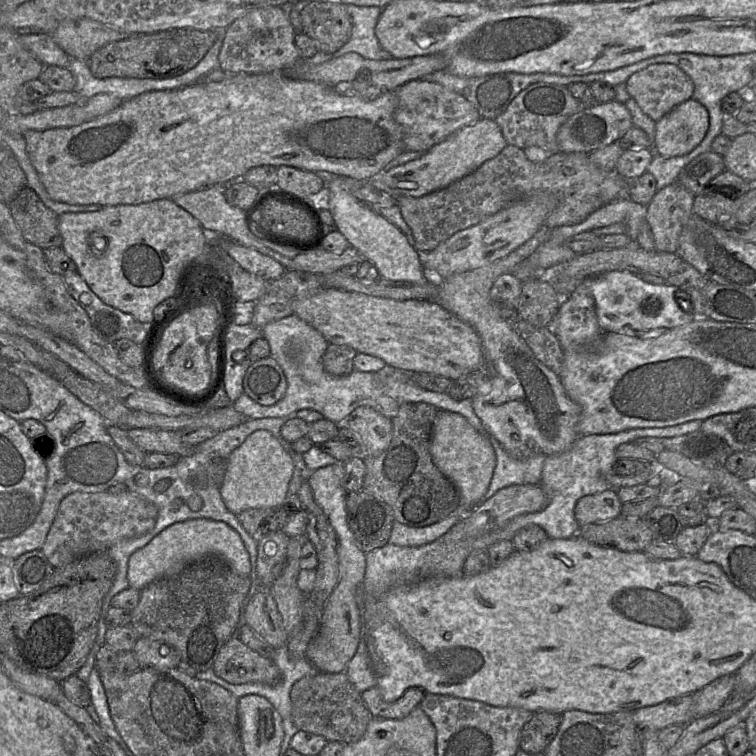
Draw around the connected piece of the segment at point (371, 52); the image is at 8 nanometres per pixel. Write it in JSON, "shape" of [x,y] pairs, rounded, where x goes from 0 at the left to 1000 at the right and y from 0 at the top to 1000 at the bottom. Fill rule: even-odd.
{"shape":[[[458,5],[458,12],[466,25],[466,42],[462,53],[440,70],[433,71],[422,67],[410,77],[399,78],[414,85],[426,85],[463,69],[470,69],[484,78],[519,78],[516,71],[503,61],[496,46],[496,36],[505,11]]]}

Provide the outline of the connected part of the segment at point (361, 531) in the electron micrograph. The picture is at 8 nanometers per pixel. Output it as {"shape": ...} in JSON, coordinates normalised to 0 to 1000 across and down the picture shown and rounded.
{"shape":[[[476,648],[460,652],[458,673],[462,696],[481,731],[513,720],[524,689],[513,667]]]}

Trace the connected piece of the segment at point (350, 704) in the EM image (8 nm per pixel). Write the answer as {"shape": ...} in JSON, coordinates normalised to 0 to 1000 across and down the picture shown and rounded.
{"shape":[[[456,889],[419,890],[396,923],[386,930],[386,954],[394,966],[427,974],[454,984],[472,981],[481,972],[492,946],[478,917]]]}

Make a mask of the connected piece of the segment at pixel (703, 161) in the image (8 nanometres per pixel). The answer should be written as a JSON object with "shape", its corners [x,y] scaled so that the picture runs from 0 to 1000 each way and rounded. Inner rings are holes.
{"shape":[[[938,200],[926,204],[909,217],[897,231],[894,241],[917,259],[923,259],[934,255],[938,239],[959,224],[956,208]]]}

